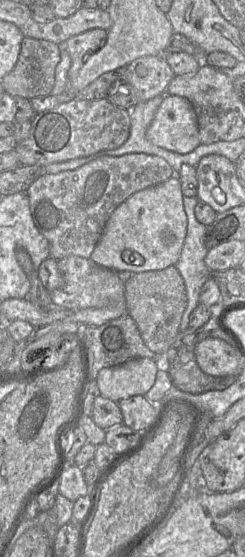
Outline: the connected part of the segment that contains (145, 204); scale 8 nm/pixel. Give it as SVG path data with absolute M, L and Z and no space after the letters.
M177 175L134 193L112 212L90 258L115 272L140 273L176 265L187 232L183 197Z

